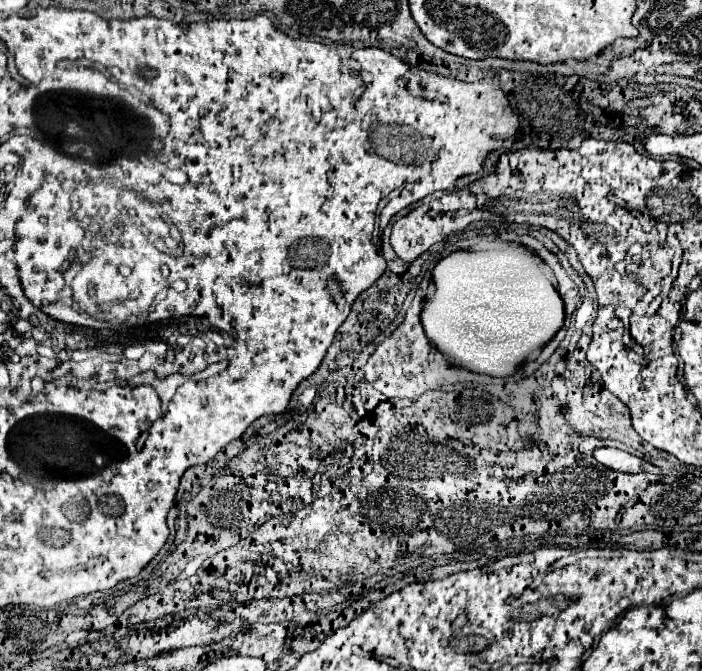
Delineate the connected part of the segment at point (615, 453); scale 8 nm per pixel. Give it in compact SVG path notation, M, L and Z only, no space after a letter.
M597 448L593 452L593 458L611 468L611 470L617 470L617 472L661 472L659 468L651 466L649 462L633 456L633 454L627 454L623 450L617 450L617 448Z

